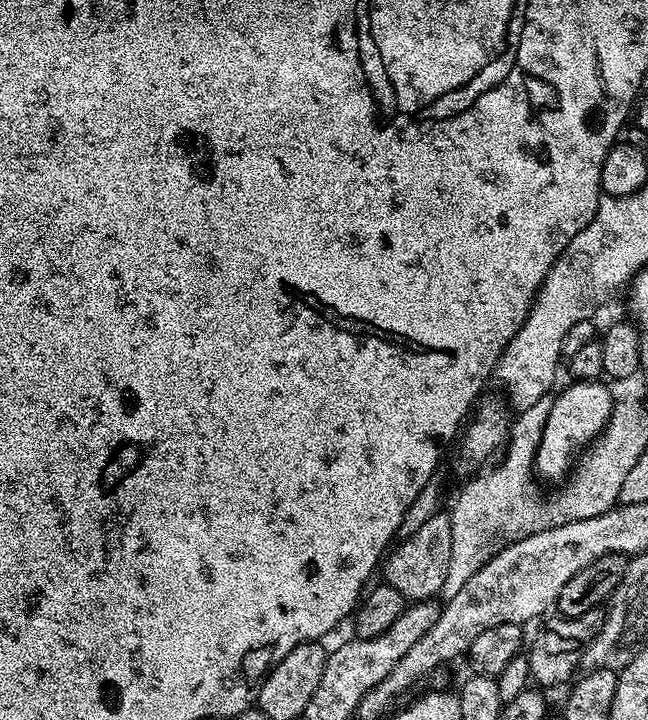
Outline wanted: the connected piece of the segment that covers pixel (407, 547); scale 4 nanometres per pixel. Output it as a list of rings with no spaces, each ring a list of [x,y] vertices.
[[[438,514],[434,518],[430,518],[430,522],[424,523],[422,530],[418,530],[410,538],[399,541],[387,553],[382,564],[382,572],[384,568],[383,583],[398,590],[398,594],[402,594],[405,601],[415,602],[439,597],[442,582],[446,582],[446,573],[450,571],[451,521],[451,515]]]

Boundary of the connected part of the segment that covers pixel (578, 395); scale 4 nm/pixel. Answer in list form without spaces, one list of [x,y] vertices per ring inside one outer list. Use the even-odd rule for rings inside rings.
[[[578,380],[569,383],[569,388],[552,401],[552,410],[546,420],[546,426],[542,430],[540,445],[536,451],[535,471],[541,477],[548,480],[563,481],[569,475],[574,464],[575,450],[583,450],[603,432],[612,417],[612,405],[614,396],[608,393],[609,385],[594,380]]]

